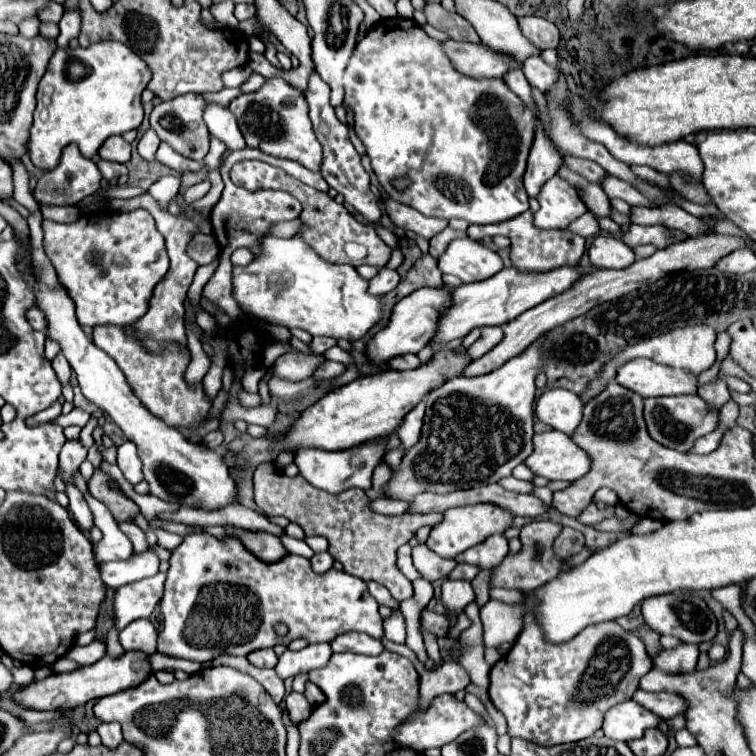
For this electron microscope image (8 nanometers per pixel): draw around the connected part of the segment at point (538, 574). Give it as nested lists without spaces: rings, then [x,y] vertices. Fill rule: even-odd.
[[[543,519],[543,521],[531,521],[521,527],[521,549],[517,553],[509,553],[501,565],[491,569],[491,587],[503,587],[503,589],[519,589],[519,591],[531,591],[535,587],[545,585],[549,579],[557,577],[559,571],[565,567],[567,559],[559,559],[553,553],[553,541],[561,533],[561,525]]]

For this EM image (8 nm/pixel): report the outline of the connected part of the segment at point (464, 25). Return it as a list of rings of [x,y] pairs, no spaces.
[[[425,3],[425,7],[421,11],[423,11],[427,23],[439,31],[445,31],[449,35],[449,39],[481,43],[479,35],[473,31],[473,27],[469,27],[467,19],[463,19],[455,11],[447,11],[441,3]]]

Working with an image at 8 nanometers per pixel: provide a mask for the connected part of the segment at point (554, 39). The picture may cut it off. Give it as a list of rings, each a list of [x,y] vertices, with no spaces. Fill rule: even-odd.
[[[521,17],[521,31],[527,39],[531,39],[541,49],[557,49],[559,45],[559,29],[555,23],[541,17]]]

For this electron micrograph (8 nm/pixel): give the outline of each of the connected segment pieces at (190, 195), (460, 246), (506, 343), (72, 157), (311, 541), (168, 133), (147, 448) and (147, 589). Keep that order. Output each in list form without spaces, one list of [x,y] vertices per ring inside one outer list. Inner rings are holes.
[[[205,179],[205,181],[201,181],[201,183],[197,183],[197,185],[189,187],[189,189],[185,189],[183,197],[185,197],[187,203],[193,203],[193,201],[205,197],[209,193],[209,189],[211,189],[211,183],[209,183],[209,179]]]
[[[457,239],[449,243],[447,251],[437,261],[441,273],[459,277],[463,283],[475,283],[489,279],[503,269],[503,261],[497,251],[469,239]]]
[[[711,231],[707,235],[699,235],[699,237],[687,237],[685,241],[679,241],[679,243],[673,243],[665,249],[657,249],[651,257],[647,259],[637,259],[631,267],[627,269],[619,269],[619,271],[613,271],[613,269],[597,269],[597,271],[591,271],[587,275],[583,275],[581,279],[577,279],[577,283],[573,283],[567,291],[559,293],[557,297],[551,297],[547,299],[545,303],[525,311],[521,317],[505,323],[501,329],[503,329],[503,339],[499,345],[495,345],[489,353],[485,353],[481,359],[477,361],[471,361],[463,371],[461,375],[463,377],[479,377],[479,375],[485,375],[485,373],[491,373],[493,369],[499,369],[503,363],[507,363],[509,359],[521,355],[535,339],[539,339],[543,333],[547,333],[549,329],[557,327],[559,323],[565,323],[577,315],[583,315],[585,311],[593,309],[595,305],[603,303],[603,301],[613,301],[621,295],[627,295],[629,291],[635,291],[637,287],[645,285],[645,283],[653,283],[657,279],[661,279],[661,275],[667,275],[667,273],[673,273],[673,271],[697,271],[697,269],[709,269],[709,267],[715,267],[715,263],[719,259],[723,259],[725,255],[737,251],[737,249],[747,249],[749,247],[749,241],[743,239],[743,237],[735,237],[735,235],[723,235],[723,233],[717,233],[717,231]]]
[[[71,143],[61,153],[59,165],[53,171],[45,171],[43,177],[37,181],[33,197],[41,205],[77,205],[83,197],[99,191],[99,181],[101,181],[101,173],[97,169],[97,165],[91,159],[83,157],[79,147],[75,143]]]
[[[319,535],[305,537],[305,543],[307,543],[315,553],[323,553],[323,551],[327,551],[327,547],[329,547],[327,539],[325,539],[325,537],[319,537]]]
[[[195,93],[179,95],[175,99],[157,103],[151,111],[149,121],[151,121],[151,127],[157,131],[157,135],[165,143],[169,143],[179,155],[201,161],[209,151],[209,131],[207,131],[207,125],[203,123],[205,107],[207,107],[207,101],[203,99],[203,95],[195,95]]]
[[[39,279],[39,309],[47,315],[47,337],[55,339],[61,345],[63,355],[69,365],[77,373],[79,387],[83,395],[95,403],[101,411],[105,411],[123,431],[123,435],[137,445],[139,459],[143,463],[143,475],[149,483],[149,493],[183,507],[199,507],[205,511],[223,509],[237,501],[237,483],[229,475],[229,467],[225,463],[225,451],[215,451],[205,445],[191,443],[177,429],[163,423],[159,417],[151,415],[147,407],[135,397],[131,391],[123,371],[117,363],[97,349],[93,341],[83,333],[81,325],[75,319],[75,305],[65,289],[49,289]]]
[[[157,573],[155,577],[141,579],[137,583],[129,583],[115,589],[113,627],[121,631],[135,619],[141,617],[149,619],[149,615],[153,613],[155,605],[163,595],[163,583],[165,583],[165,573]]]

